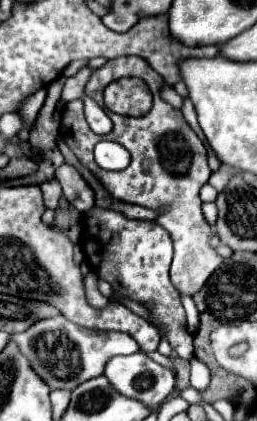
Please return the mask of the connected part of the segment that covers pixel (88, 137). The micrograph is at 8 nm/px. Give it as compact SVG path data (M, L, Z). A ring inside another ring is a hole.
M116 57L106 61L100 69L94 69L86 87L84 95L90 95L98 105L104 107L102 101L102 91L112 79L120 77L140 77L146 81L154 95L154 105L152 109L142 115L142 117L122 117L116 113L110 113L110 119L114 123L114 129L108 135L96 135L88 127L84 119L84 101L74 99L62 107L62 117L60 117L60 139L66 141L66 145L72 149L72 153L80 159L84 167L88 167L92 173L96 173L102 181L102 185L112 193L112 197L134 203L134 205L144 205L148 209L158 211L160 207L168 205L166 213L160 213L156 217L156 223L160 223L174 241L174 261L170 269L170 281L172 285L180 291L180 295L196 295L208 277L222 265L222 257L212 249L210 245L210 235L212 229L206 223L202 213L200 201L200 189L204 183L208 183L212 171L208 167L208 157L202 141L196 137L196 133L188 127L188 123L182 117L182 111L174 109L170 103L162 101L160 91L166 87L162 75L156 75L156 71L144 63L140 57ZM98 141L116 141L122 147L128 149L132 161L126 169L122 171L106 171L100 169L94 163L94 145Z

